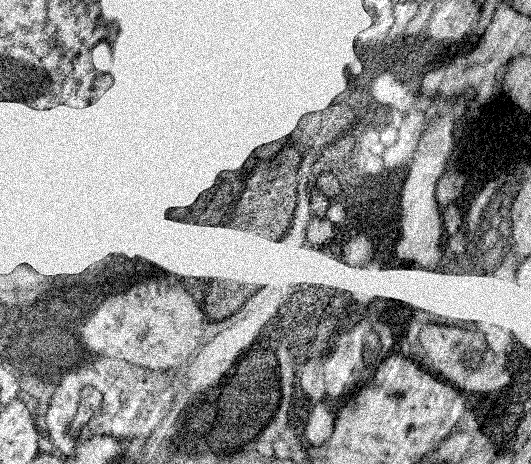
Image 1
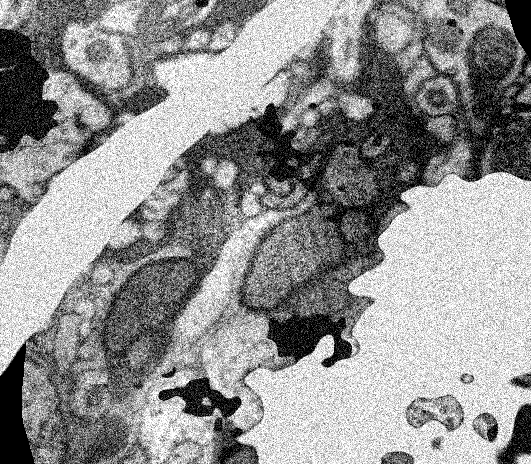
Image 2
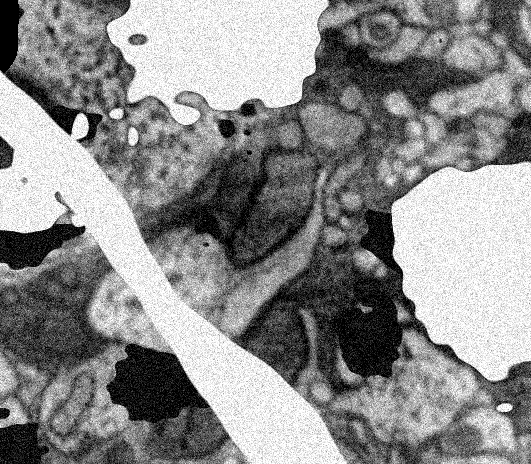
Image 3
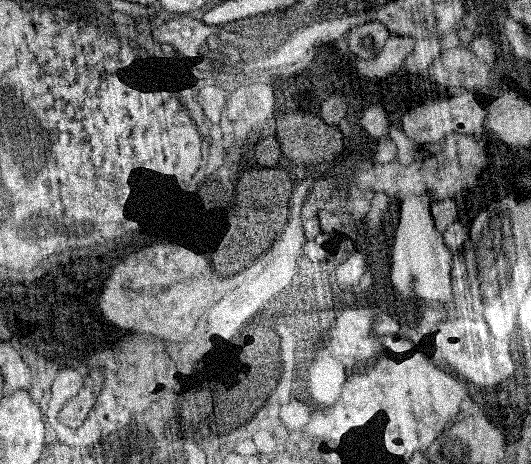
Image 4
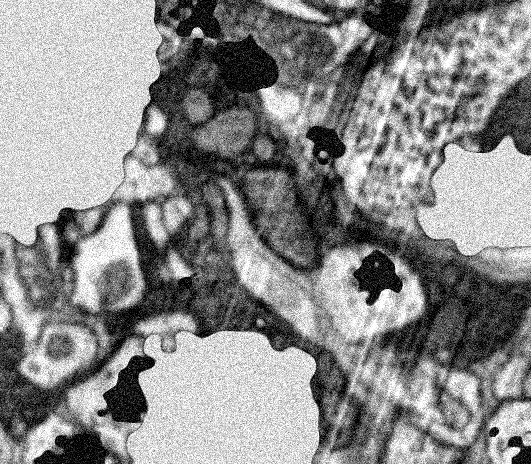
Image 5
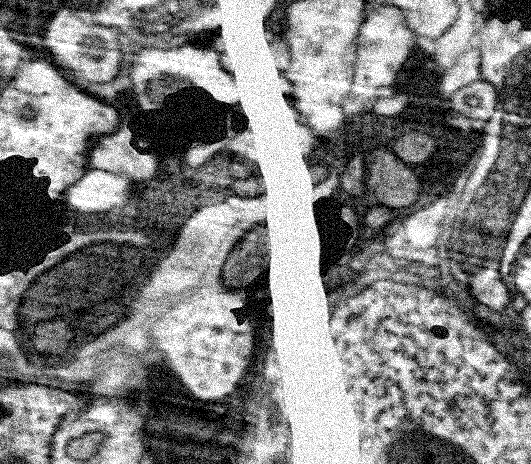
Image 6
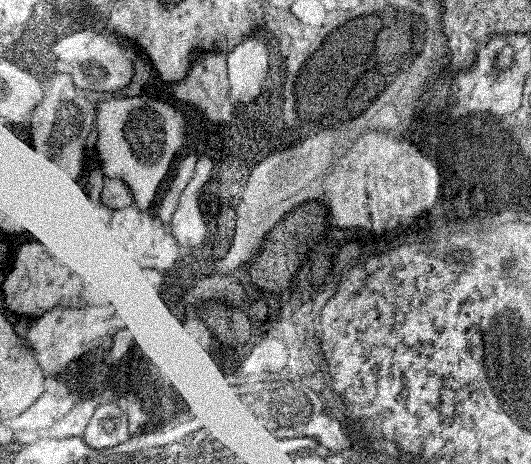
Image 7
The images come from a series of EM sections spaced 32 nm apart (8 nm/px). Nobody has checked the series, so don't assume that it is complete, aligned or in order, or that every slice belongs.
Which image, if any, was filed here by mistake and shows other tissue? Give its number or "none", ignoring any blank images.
none

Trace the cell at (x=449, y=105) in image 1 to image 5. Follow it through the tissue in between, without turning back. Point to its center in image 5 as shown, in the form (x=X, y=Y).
(x=108, y=278)

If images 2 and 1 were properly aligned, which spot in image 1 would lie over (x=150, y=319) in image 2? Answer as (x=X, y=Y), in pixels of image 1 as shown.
(x=225, y=404)

